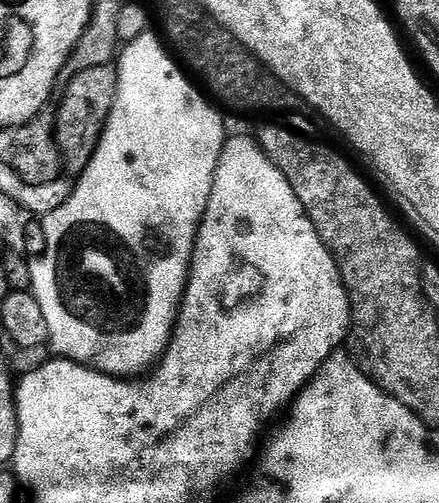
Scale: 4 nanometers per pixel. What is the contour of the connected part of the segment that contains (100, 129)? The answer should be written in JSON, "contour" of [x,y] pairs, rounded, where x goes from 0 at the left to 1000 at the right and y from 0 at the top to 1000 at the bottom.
{"contour":[[[264,129],[205,133],[205,141],[187,141],[153,163],[146,195],[137,201],[137,219],[123,231],[123,270],[128,292],[137,300],[137,316],[148,338],[166,348],[189,344],[205,324],[214,300],[237,264],[237,247],[246,243],[251,221],[260,213],[269,149]]]}

